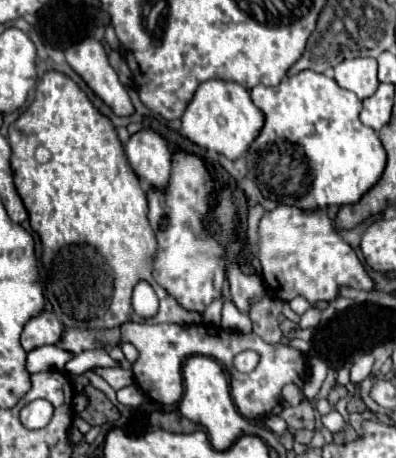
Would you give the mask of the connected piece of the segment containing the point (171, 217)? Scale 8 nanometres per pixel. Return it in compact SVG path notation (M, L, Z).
M176 152L172 158L172 176L168 192L160 194L148 190L148 222L156 234L158 250L154 256L154 280L168 290L186 310L204 312L206 306L218 296L226 282L222 246L204 228L202 220L210 208L210 194L216 182L208 174L204 162L198 156Z

